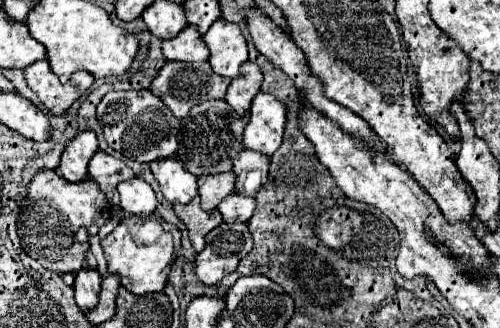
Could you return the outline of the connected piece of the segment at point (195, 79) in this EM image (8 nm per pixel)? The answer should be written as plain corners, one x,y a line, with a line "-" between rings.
204,60
204,62
166,62
158,70
158,76
152,80
150,90
172,110
174,116
184,118
192,106
196,106
204,100
224,98
228,84
230,84
230,80
224,76
218,76
212,70
212,66
208,64
208,60

